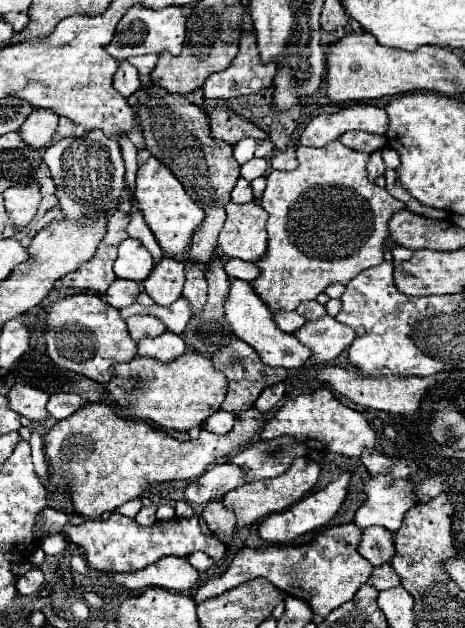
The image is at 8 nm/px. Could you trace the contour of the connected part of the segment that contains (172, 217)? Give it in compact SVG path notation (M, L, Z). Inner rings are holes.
M149 157L147 163L143 163L137 171L137 189L135 199L139 203L139 209L153 231L157 243L161 245L165 255L179 257L187 251L187 247L193 241L193 235L197 227L203 223L203 211L195 205L195 201L187 195L183 185L175 179L175 175L161 165L155 157Z

